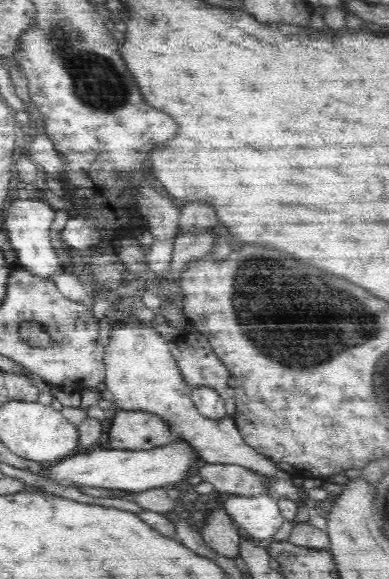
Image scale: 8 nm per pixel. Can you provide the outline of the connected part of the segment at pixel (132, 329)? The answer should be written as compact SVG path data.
M131 318L124 325L111 332L110 341L104 349L106 389L113 393L114 402L120 410L149 413L165 423L173 435L185 439L199 450L199 458L210 464L242 465L261 473L273 473L277 464L249 446L227 416L213 421L201 416L192 399L192 390L181 377L175 359L169 350L169 342L150 329Z

